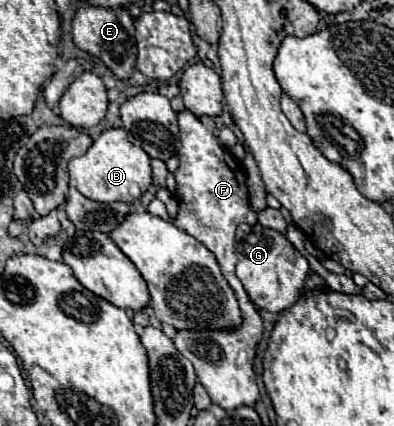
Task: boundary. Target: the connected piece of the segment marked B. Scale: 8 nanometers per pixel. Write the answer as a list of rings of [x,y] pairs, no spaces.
[[[107,129],[103,131],[89,151],[81,157],[75,157],[69,161],[69,179],[75,189],[85,195],[91,201],[99,203],[133,203],[137,201],[147,187],[151,185],[151,165],[149,165],[149,155],[141,151],[141,147],[129,143],[127,135],[123,129]]]

